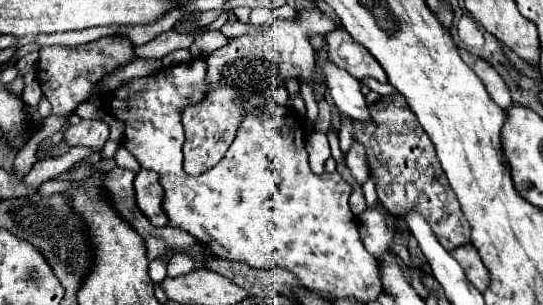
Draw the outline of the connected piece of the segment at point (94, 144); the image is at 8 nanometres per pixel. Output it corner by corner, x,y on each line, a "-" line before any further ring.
80,120
78,126
70,126
62,142
66,146
88,146
92,152
100,152
108,140
108,126
102,120

